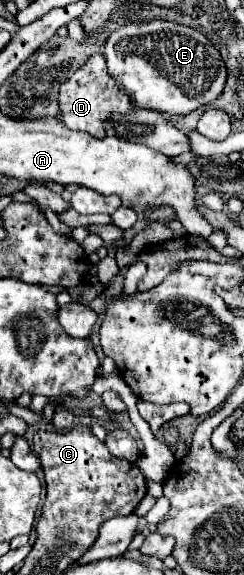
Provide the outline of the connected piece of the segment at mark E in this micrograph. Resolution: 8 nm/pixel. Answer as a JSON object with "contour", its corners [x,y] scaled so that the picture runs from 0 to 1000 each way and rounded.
{"contour":[[[676,35],[529,42],[447,63],[447,70],[430,73],[422,94],[439,94],[430,101],[439,101],[455,136],[480,143],[480,150],[512,163],[529,163],[529,170],[545,170],[545,181],[561,188],[602,188],[602,191],[635,191],[635,195],[701,198],[701,202],[717,202],[717,198],[750,202],[807,188],[857,184],[922,157],[930,118],[922,118],[922,108],[914,108],[898,87],[865,77],[865,70],[840,59],[824,59],[775,45],[742,45],[742,42],[676,38]]]}

